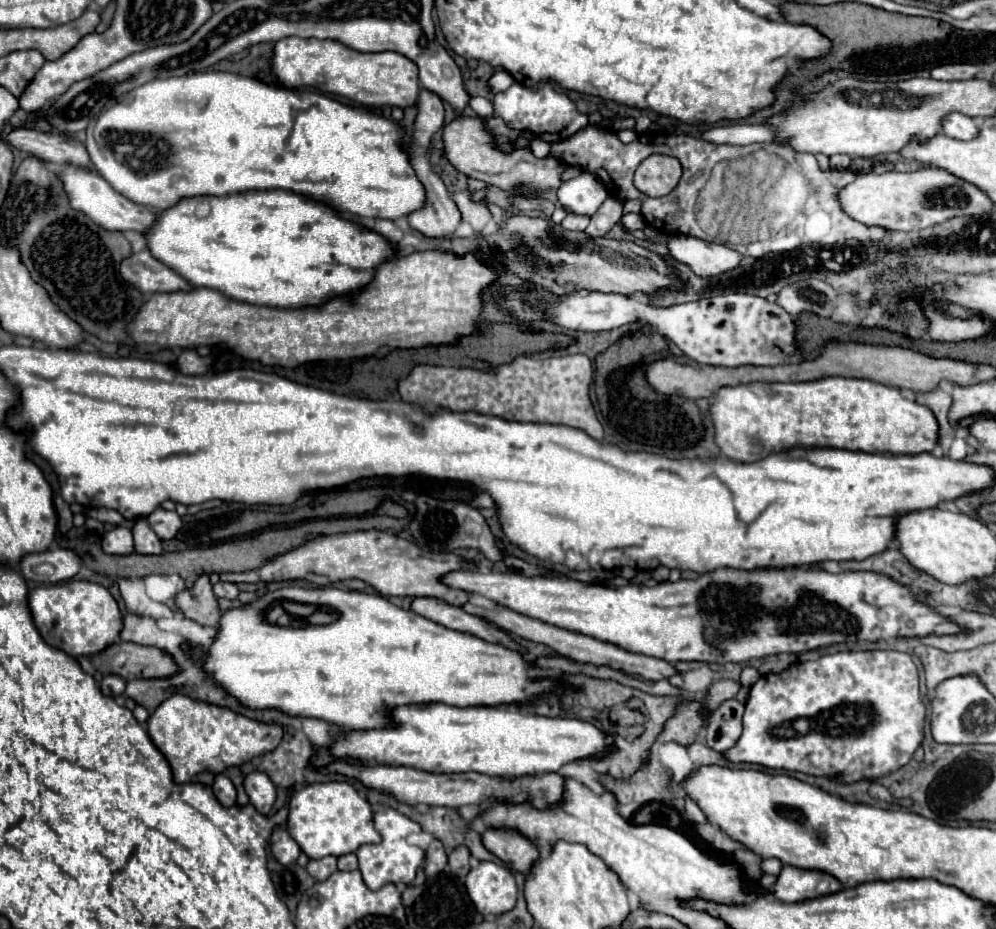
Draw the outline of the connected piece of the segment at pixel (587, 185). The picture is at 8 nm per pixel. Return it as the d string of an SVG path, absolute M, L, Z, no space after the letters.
M581 172L577 178L563 182L557 190L559 202L573 214L593 216L609 196L607 188L591 172Z

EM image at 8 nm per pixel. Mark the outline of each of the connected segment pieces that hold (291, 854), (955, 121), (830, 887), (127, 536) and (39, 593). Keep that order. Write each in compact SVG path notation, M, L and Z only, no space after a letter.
M277 828L271 834L271 854L279 864L293 864L297 862L297 856L301 854L299 844L291 838L291 834L285 828Z
M953 112L953 116L949 116L949 120L945 120L943 134L949 138L955 138L955 140L973 140L979 136L979 126L973 118Z
M783 866L775 884L773 896L783 902L803 902L823 894L833 894L841 888L841 882L817 870L799 870L793 866Z
M115 528L111 532L103 534L103 550L107 554L117 554L117 556L127 556L135 552L133 546L133 534L129 528Z
M71 580L49 588L35 588L29 592L29 608L43 640L75 660L103 652L123 630L123 618L117 602L107 588L95 582Z

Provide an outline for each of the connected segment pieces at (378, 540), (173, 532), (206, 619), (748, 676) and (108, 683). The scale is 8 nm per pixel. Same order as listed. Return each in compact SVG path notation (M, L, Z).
M365 530L351 534L333 534L315 538L301 548L287 552L265 566L241 572L241 574L221 574L225 582L279 582L279 580L307 580L315 586L329 586L341 580L359 578L371 584L381 596L433 596L445 600L453 606L463 606L469 602L469 592L455 590L441 582L441 578L453 570L475 570L477 566L463 560L457 554L433 554L423 552L417 544L403 540L391 532Z
M157 508L155 512L151 512L147 516L147 522L161 540L173 540L177 536L177 532L181 530L181 526L183 526L177 512L167 512L163 508Z
M199 576L193 588L183 590L177 596L177 608L193 622L209 628L219 628L221 610L217 604L217 596L213 594L213 586L209 582L209 576Z
M747 666L747 668L743 668L743 672L741 672L741 686L751 688L759 678L761 678L761 674L759 674L753 666Z
M105 676L101 682L101 692L109 698L117 698L125 692L125 680L121 680L121 676Z

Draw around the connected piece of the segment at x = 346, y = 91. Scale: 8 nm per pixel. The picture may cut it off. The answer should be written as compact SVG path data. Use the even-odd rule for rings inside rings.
M283 38L273 48L273 72L287 88L311 86L327 94L343 96L365 106L409 108L419 98L419 68L407 56L397 52L357 52L335 40Z

